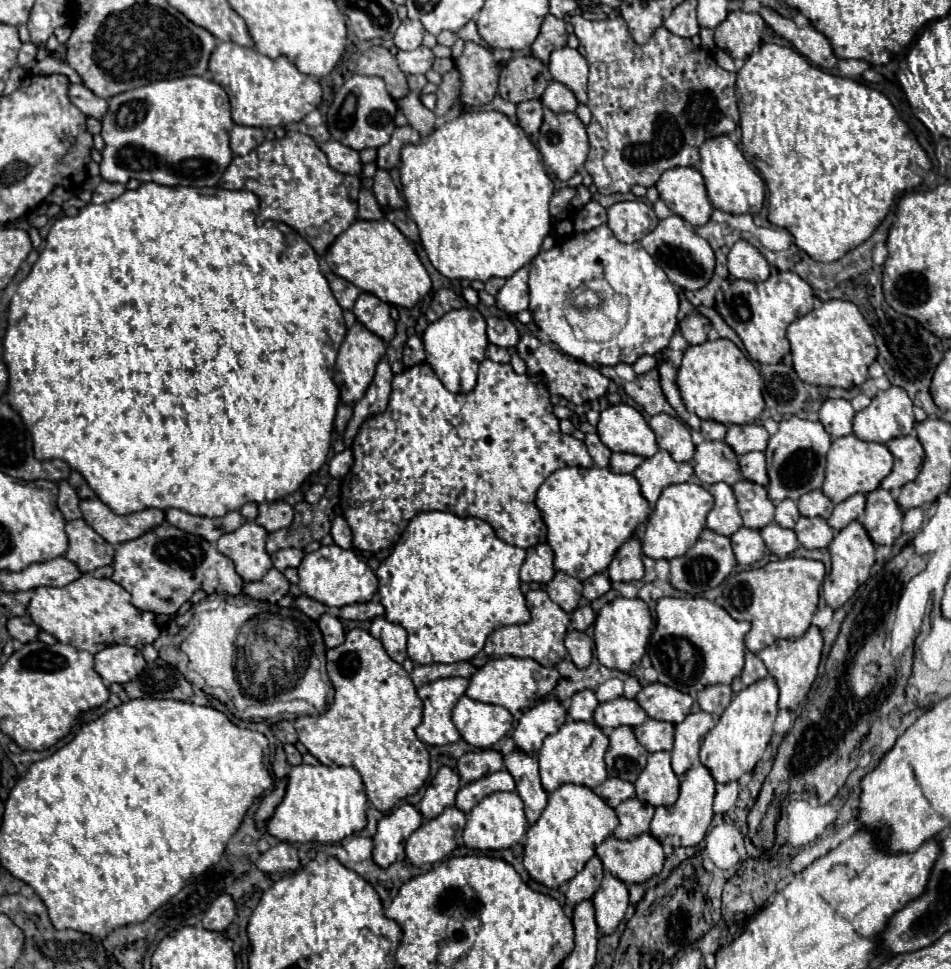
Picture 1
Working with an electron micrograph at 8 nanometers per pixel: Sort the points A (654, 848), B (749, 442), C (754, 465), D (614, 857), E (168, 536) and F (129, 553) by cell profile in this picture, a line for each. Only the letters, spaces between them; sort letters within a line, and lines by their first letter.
A D
B
C
E F

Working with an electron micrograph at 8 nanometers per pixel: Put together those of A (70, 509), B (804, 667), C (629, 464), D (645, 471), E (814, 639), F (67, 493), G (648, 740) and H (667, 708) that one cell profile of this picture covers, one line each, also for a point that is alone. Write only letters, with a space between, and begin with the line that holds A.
A F
B E
C
D
G
H

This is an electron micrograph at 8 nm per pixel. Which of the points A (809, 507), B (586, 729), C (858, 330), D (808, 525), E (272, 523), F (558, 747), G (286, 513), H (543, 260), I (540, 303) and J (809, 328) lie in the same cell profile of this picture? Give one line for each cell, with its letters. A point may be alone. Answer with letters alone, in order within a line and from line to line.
A
B F
C J
D
E G
H I

